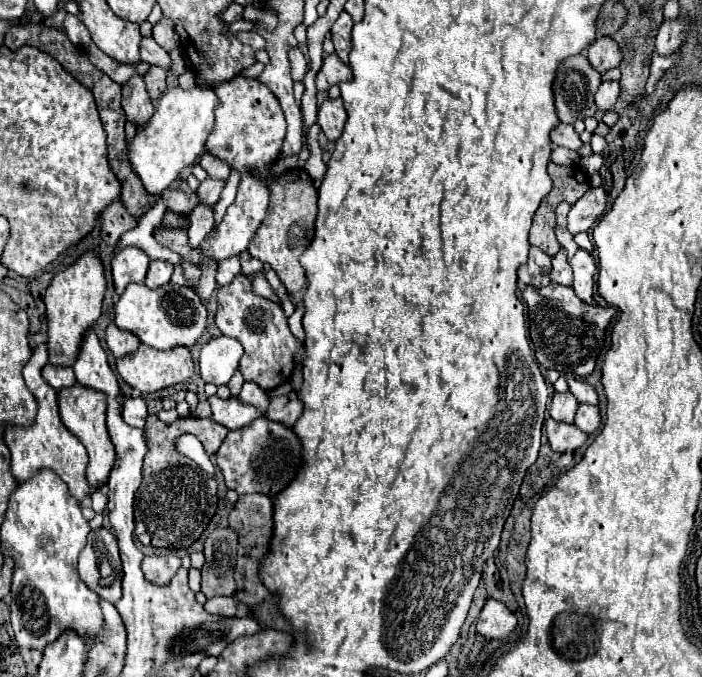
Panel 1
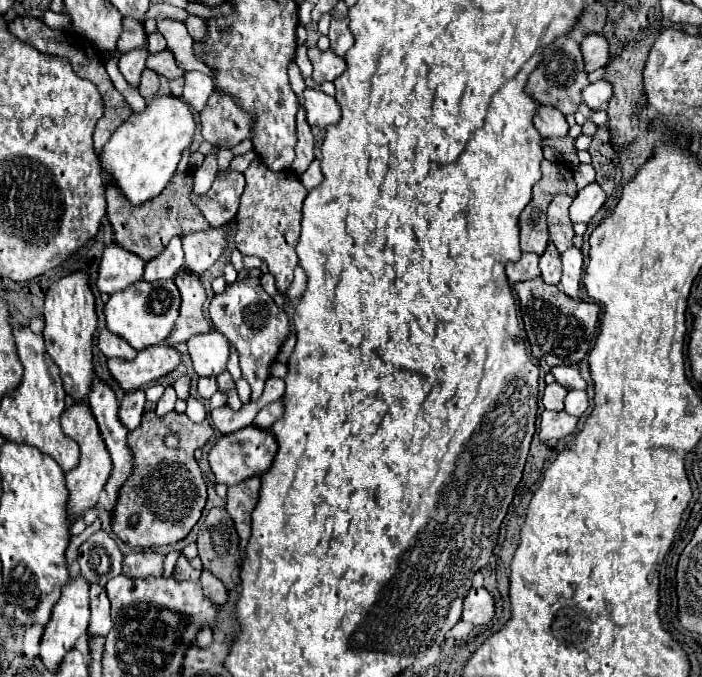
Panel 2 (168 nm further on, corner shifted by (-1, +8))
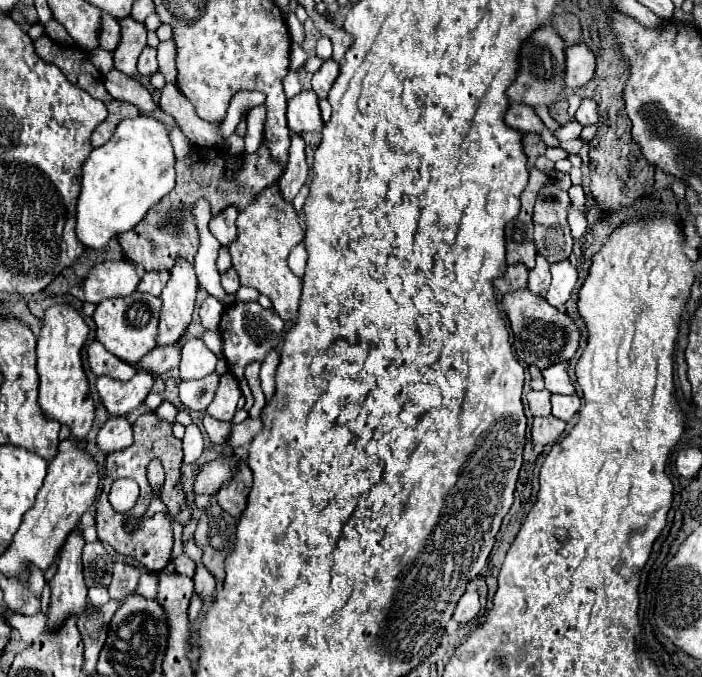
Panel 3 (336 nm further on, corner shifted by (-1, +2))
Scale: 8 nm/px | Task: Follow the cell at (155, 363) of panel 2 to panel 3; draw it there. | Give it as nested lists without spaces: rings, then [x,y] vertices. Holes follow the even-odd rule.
[[[135,373],[129,381],[117,381],[111,377],[99,377],[95,381],[95,389],[101,397],[101,403],[111,417],[129,415],[145,401],[151,387],[153,377],[149,373]]]

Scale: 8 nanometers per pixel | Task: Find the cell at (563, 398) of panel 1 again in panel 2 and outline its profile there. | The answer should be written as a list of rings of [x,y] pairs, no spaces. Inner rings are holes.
[[[559,383],[547,385],[545,391],[543,391],[543,405],[545,405],[545,409],[563,411],[563,401],[565,401],[567,393],[569,393],[569,389],[563,389],[563,385],[559,385]]]

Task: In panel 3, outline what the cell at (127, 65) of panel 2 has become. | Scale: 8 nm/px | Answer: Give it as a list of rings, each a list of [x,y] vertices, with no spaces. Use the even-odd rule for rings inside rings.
[[[133,17],[119,19],[121,25],[121,41],[119,47],[113,51],[115,69],[133,77],[137,73],[137,57],[147,45],[147,31],[143,23],[137,23]]]

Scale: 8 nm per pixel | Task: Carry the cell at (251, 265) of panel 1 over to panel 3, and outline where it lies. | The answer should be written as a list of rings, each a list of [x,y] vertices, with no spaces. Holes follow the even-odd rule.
[[[229,269],[225,275],[221,275],[221,285],[223,285],[225,293],[229,293],[229,295],[235,295],[239,291],[241,285],[239,285],[239,277],[237,277],[235,269]]]

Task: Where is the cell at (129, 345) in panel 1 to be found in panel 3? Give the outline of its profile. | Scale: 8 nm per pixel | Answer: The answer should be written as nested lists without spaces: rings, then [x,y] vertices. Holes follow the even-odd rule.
[[[97,341],[89,343],[87,347],[87,361],[89,361],[89,369],[93,375],[107,375],[111,379],[119,379],[119,381],[129,381],[135,375],[135,367],[123,363],[121,359],[117,359],[115,355],[111,355],[109,351],[105,351],[105,347]]]

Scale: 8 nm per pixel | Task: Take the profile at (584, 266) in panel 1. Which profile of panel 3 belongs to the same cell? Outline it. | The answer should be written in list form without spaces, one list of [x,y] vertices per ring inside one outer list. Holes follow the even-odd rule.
[[[561,261],[551,265],[551,275],[553,275],[551,285],[543,297],[555,309],[565,311],[565,303],[569,301],[571,291],[577,285],[577,269],[569,261]]]

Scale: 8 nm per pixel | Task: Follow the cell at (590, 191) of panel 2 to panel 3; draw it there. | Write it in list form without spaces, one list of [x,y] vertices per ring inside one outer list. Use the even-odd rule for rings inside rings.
[[[573,185],[567,193],[569,197],[571,197],[571,203],[573,203],[579,211],[585,213],[585,193],[583,193],[583,189],[581,189],[579,185]]]

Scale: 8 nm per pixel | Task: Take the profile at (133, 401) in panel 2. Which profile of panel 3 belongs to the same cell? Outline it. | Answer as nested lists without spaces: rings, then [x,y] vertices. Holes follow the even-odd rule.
[[[109,417],[99,429],[95,443],[103,455],[127,449],[133,443],[133,429],[127,417]]]

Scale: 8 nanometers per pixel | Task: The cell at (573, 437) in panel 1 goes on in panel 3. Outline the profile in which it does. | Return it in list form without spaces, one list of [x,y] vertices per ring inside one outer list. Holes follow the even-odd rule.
[[[553,415],[533,419],[531,435],[533,435],[533,443],[537,447],[545,447],[549,443],[555,443],[561,437],[563,431],[565,431],[565,421],[555,419]]]

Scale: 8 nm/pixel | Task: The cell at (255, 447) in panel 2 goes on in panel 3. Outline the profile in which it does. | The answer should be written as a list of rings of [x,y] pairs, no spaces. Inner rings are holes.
[[[227,455],[227,457],[221,457],[221,459],[207,463],[199,471],[199,475],[195,477],[193,493],[195,495],[201,495],[201,493],[215,495],[219,491],[219,487],[231,479],[235,467],[237,467],[237,459],[233,455]]]

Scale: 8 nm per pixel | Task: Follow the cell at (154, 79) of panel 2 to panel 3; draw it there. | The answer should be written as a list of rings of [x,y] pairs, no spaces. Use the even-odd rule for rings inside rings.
[[[111,69],[105,75],[105,89],[113,99],[119,101],[127,101],[131,105],[135,105],[139,109],[139,113],[151,113],[157,105],[153,103],[149,91],[145,87],[141,87],[133,77],[123,75],[117,69]]]

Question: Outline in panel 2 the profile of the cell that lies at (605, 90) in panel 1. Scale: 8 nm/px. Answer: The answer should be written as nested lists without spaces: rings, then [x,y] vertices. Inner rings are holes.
[[[595,81],[583,91],[583,103],[587,103],[591,109],[605,109],[607,101],[611,99],[611,83],[609,81]]]

